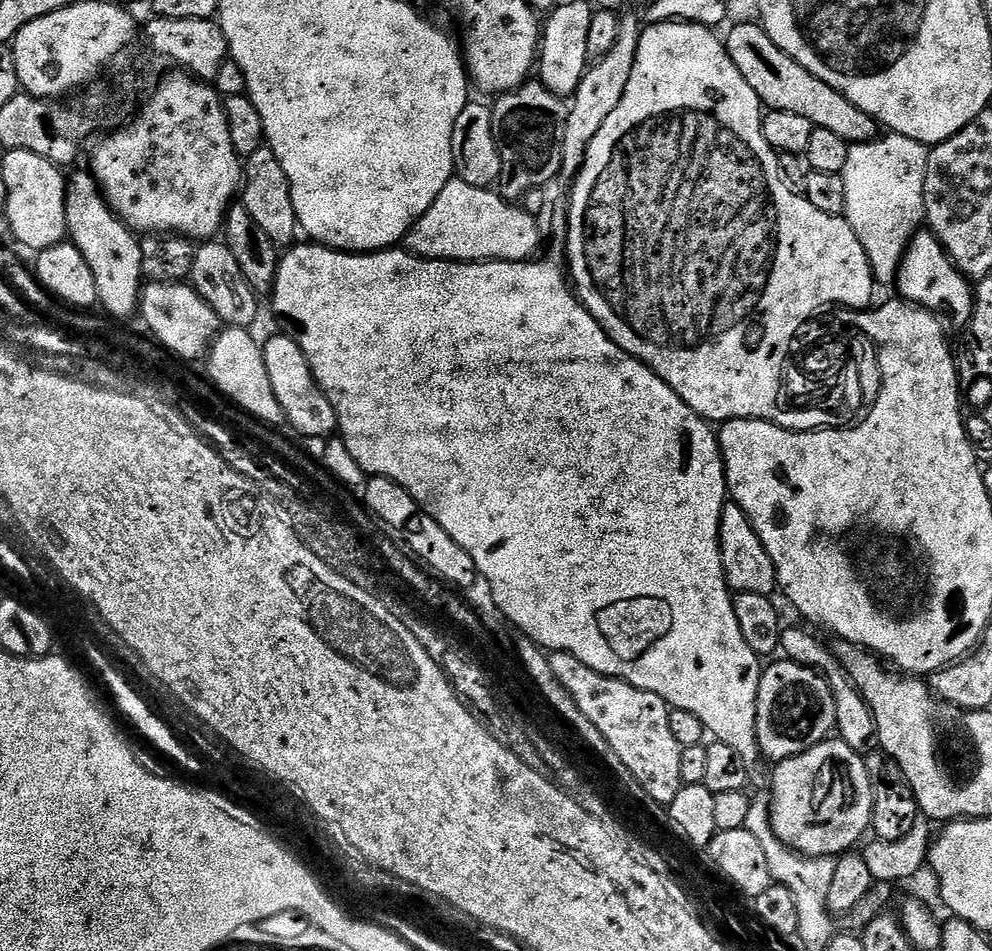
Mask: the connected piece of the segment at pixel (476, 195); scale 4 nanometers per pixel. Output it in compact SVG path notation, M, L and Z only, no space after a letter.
M454 178L442 186L442 194L434 198L434 206L418 218L415 226L408 231L402 244L414 256L422 256L426 260L459 260L461 262L483 262L486 260L527 261L527 256L536 252L540 244L540 224L533 213L528 212L516 202L509 202L492 188L470 186L470 182L462 182Z

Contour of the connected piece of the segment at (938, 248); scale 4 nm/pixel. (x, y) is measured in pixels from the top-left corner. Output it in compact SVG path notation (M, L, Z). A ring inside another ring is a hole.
M920 230L913 236L904 257L900 259L900 266L896 270L895 291L907 300L909 304L917 305L929 310L948 308L948 312L961 326L967 325L972 319L972 305L974 303L974 288L968 277L963 276L956 268L954 261L948 256L940 244L940 239L932 235L931 231Z

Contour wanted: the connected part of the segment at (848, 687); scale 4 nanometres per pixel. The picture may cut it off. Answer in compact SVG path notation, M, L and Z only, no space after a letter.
M785 627L780 633L780 652L787 659L794 661L795 664L807 664L808 667L816 669L820 675L828 679L828 685L834 694L836 732L839 739L847 742L855 752L867 753L877 743L876 723L870 706L854 686L852 679L846 674L846 670L841 666L840 661L836 659L836 655L832 653L831 647L827 643L824 645L814 633L807 632L807 630L812 630L807 627L804 628Z

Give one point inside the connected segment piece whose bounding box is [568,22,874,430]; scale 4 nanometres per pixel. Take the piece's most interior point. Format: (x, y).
(664, 256)

